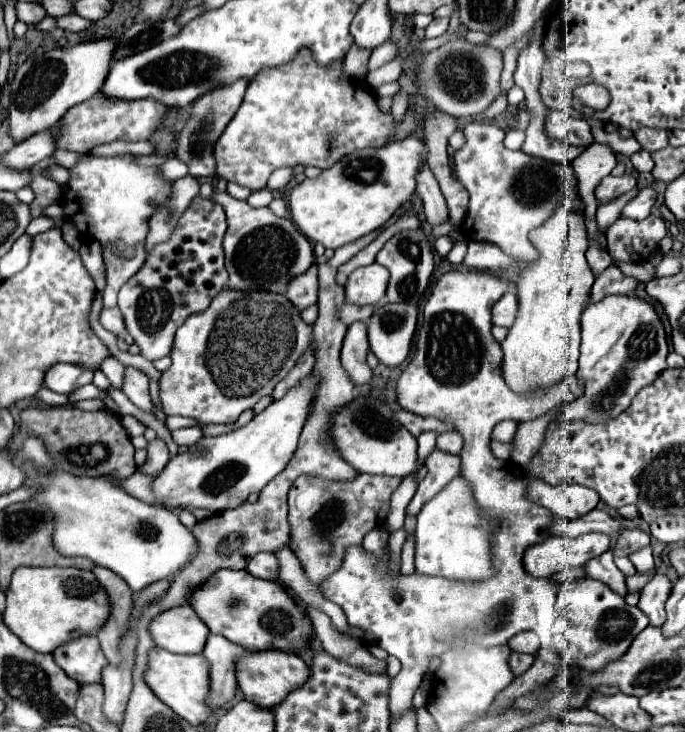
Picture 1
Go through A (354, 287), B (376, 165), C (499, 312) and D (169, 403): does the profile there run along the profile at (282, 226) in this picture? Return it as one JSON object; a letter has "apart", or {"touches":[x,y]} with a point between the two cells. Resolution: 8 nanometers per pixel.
{"A":"apart","B":{"touches":[299,230]},"C":"apart","D":{"touches":[256,289]}}

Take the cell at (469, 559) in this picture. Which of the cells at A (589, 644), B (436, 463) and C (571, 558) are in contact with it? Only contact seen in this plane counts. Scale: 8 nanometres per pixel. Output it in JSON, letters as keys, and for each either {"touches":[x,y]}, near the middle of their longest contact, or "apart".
{"A":"apart","B":{"touches":[436,494]},"C":"apart"}

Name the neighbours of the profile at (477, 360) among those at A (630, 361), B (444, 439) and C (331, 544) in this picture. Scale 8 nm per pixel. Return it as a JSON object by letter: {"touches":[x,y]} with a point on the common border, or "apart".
{"A":{"touches":[565,401]},"B":{"touches":[461,436]},"C":{"touches":[341,562]}}

